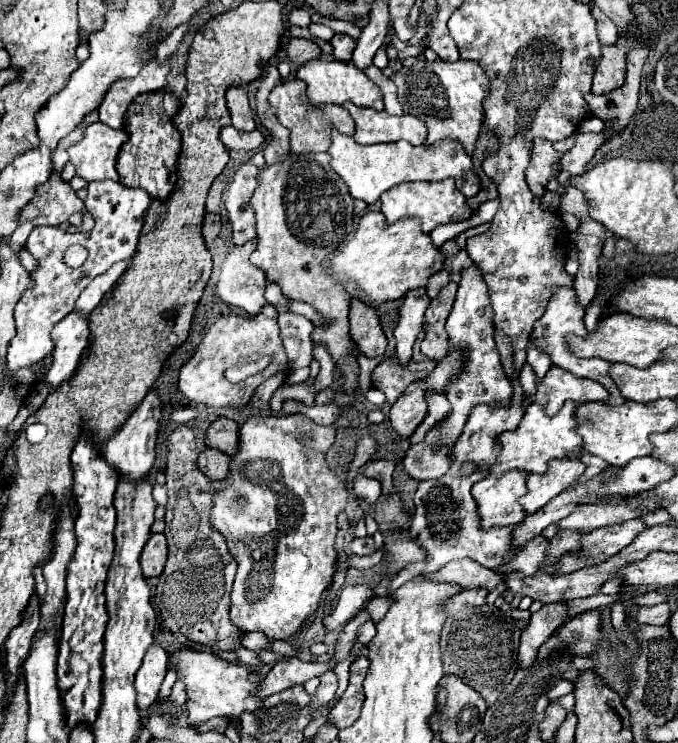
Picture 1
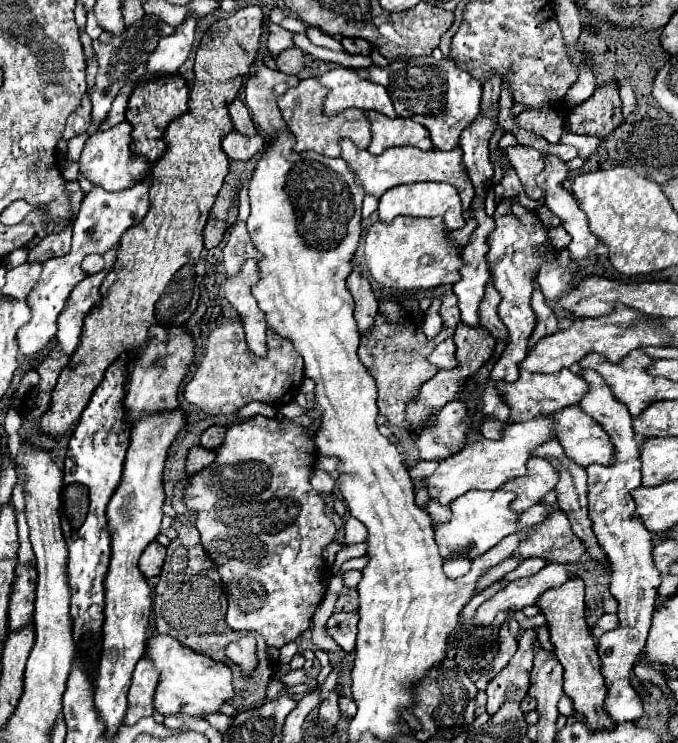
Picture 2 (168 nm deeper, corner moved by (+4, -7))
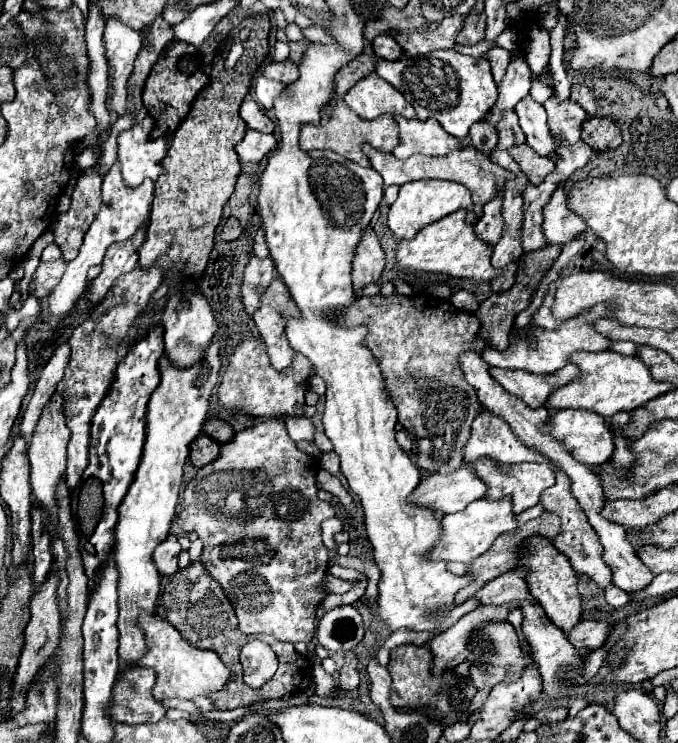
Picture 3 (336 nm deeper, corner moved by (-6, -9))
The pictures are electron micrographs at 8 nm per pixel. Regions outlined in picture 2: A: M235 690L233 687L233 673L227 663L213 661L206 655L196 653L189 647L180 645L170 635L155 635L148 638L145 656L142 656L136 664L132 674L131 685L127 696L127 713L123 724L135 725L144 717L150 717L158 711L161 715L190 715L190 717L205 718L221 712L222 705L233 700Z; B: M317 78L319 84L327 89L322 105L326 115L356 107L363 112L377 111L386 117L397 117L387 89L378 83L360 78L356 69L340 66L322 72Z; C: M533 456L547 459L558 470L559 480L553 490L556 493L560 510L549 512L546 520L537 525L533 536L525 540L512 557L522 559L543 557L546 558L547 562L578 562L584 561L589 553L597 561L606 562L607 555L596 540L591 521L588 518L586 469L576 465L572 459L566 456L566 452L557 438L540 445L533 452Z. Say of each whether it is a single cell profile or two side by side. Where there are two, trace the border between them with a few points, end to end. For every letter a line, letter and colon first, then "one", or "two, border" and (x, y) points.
A: two, border (145, 656), (158, 673), (158, 682), (153, 693), (153, 706), (156, 710)
B: one
C: two, border (560, 510), (570, 520), (573, 532), (589, 552)

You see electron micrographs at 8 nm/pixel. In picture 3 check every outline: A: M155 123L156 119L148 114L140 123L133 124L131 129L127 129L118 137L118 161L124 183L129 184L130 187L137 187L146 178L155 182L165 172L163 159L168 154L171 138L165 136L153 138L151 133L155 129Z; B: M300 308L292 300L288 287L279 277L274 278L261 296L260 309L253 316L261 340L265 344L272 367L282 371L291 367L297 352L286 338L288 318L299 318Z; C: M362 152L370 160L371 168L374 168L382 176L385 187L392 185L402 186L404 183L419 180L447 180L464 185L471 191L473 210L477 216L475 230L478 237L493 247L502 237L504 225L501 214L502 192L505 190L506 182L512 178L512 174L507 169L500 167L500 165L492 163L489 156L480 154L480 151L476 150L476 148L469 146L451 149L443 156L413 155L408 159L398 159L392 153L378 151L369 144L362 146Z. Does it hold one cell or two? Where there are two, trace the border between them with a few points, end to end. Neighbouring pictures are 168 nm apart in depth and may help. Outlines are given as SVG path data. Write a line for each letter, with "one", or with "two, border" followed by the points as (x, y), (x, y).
A: one
B: one
C: two, border (501, 193), (492, 198), (482, 208), (482, 214), (477, 218)

